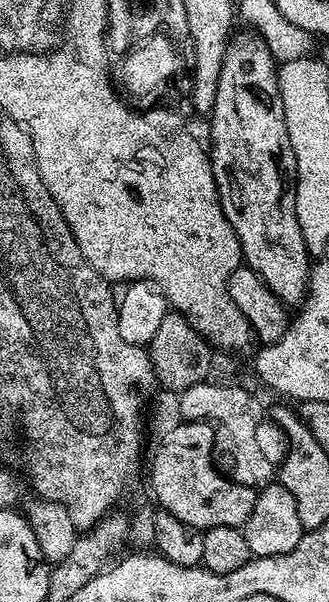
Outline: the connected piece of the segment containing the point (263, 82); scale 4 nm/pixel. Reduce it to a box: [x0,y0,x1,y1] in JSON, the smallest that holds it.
[210,31,310,305]

